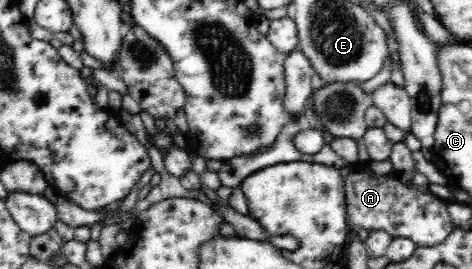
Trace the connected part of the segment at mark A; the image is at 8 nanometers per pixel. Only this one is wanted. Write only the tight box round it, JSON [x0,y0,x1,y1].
[343,170,456,247]

